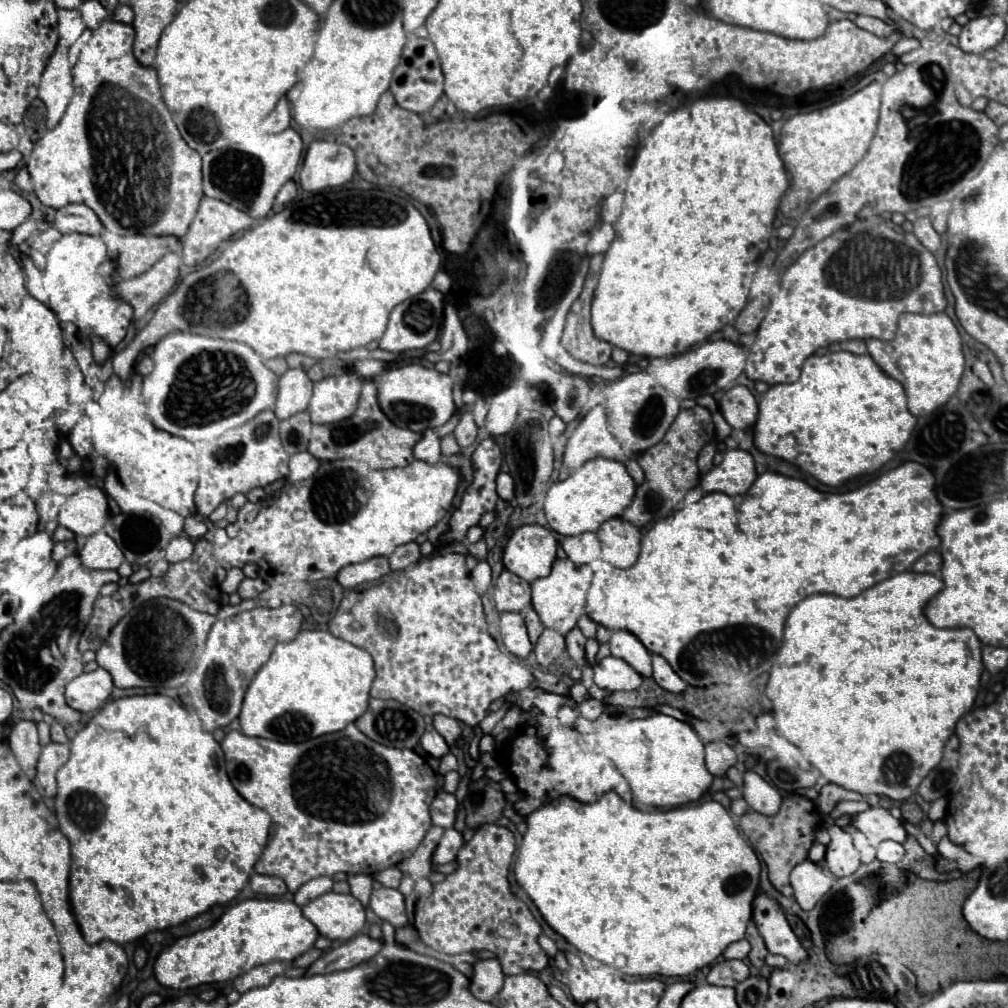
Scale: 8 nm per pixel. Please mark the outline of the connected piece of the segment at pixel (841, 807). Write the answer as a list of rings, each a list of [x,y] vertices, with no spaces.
[[[860,800],[860,802],[840,802],[834,812],[836,814],[842,814],[842,812],[862,812],[866,808],[868,808],[868,804],[864,800]]]

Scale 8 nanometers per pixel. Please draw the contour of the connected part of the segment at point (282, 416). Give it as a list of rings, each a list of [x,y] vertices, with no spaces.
[[[292,368],[280,376],[278,400],[274,406],[274,414],[278,420],[286,420],[298,412],[308,408],[312,398],[312,380],[302,368]]]

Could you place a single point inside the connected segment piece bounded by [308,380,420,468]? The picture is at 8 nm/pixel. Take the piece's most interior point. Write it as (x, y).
(368, 436)

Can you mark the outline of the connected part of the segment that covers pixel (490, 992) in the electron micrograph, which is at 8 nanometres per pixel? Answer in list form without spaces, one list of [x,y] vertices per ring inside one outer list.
[[[496,958],[478,960],[472,966],[472,978],[470,978],[470,992],[484,1002],[490,1002],[498,990],[504,984],[504,972]]]

